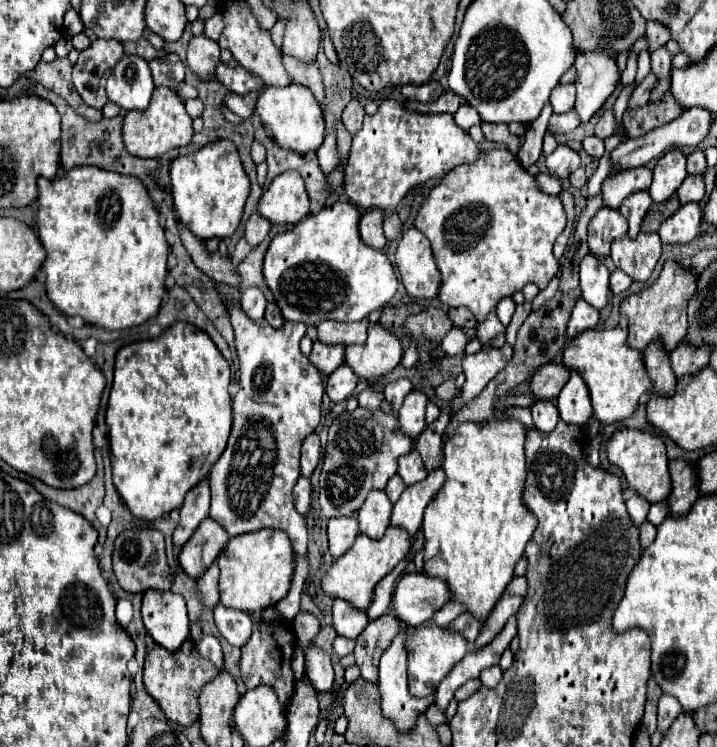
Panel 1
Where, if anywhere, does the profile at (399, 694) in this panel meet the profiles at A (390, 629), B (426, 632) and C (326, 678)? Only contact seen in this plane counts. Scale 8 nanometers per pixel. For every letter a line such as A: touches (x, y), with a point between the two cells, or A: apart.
A: touches (382, 653)
B: touches (407, 670)
C: apart

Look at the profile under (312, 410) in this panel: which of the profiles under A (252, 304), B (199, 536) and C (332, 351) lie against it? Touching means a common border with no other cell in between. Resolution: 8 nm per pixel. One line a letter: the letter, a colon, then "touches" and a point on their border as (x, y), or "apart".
A: touches (247, 316)
B: touches (220, 524)
C: touches (313, 364)

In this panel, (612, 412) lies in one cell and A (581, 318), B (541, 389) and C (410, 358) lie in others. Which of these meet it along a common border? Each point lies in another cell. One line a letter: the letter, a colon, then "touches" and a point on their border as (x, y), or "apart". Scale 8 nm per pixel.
A: touches (584, 330)
B: touches (563, 366)
C: apart

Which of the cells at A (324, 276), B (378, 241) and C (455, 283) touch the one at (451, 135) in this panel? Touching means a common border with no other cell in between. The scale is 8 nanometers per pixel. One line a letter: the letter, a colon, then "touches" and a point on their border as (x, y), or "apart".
A: touches (355, 205)
B: touches (374, 209)
C: touches (461, 164)

